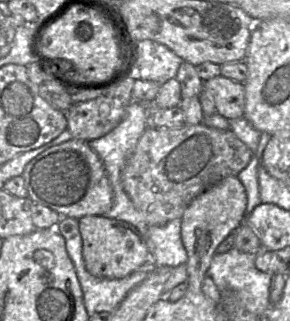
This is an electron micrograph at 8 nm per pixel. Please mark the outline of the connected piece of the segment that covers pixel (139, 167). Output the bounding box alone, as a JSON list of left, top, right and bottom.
[121,125,251,226]

